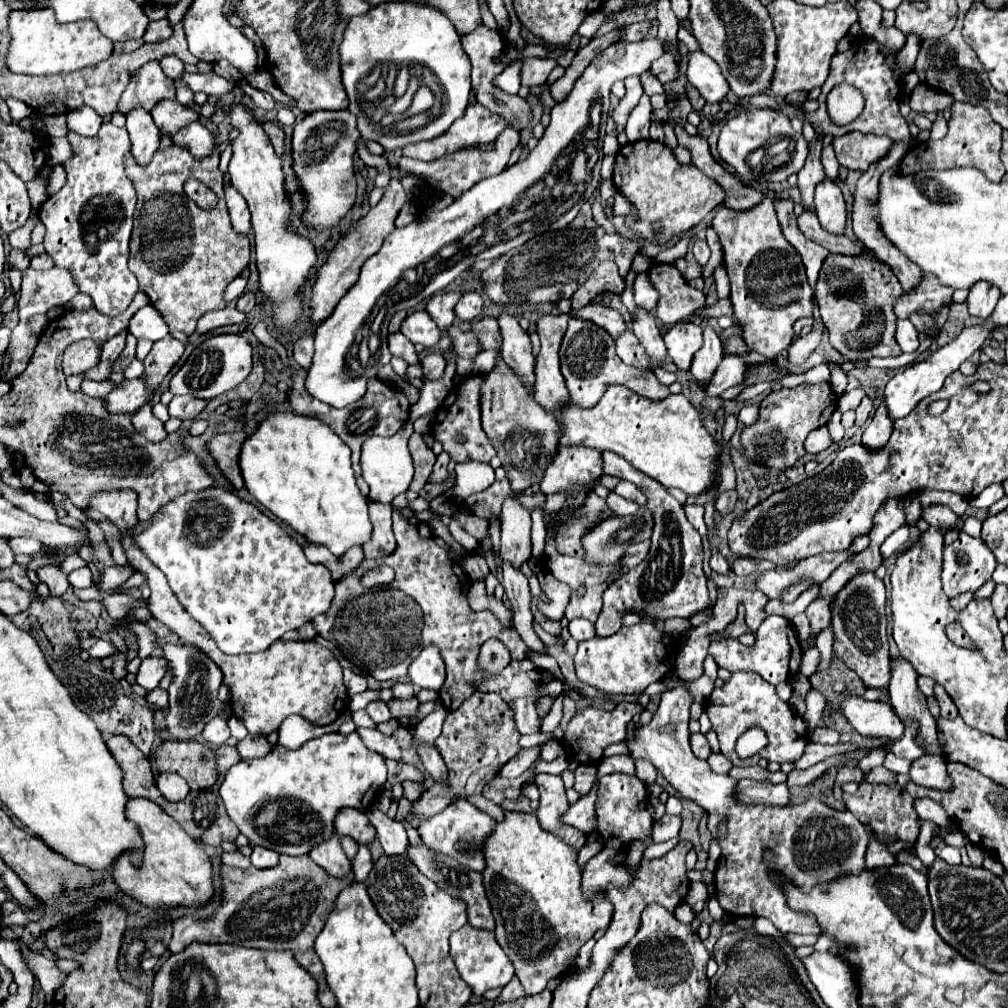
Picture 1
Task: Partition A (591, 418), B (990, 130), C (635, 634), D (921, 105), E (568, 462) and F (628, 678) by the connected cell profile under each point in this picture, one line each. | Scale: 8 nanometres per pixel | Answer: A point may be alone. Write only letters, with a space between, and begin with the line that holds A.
A
B
C F
D
E

